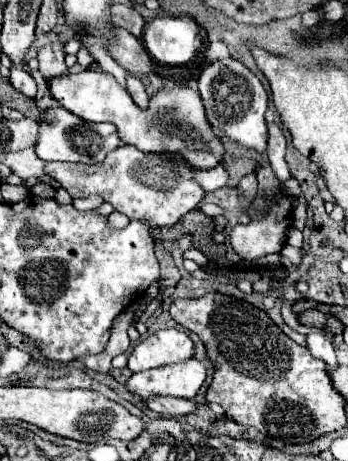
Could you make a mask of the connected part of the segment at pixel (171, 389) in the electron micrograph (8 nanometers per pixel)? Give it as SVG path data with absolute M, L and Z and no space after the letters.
M188 359L186 363L178 363L172 367L158 367L154 371L134 373L126 389L138 395L142 401L156 395L170 395L192 399L206 379L206 367L198 359Z

